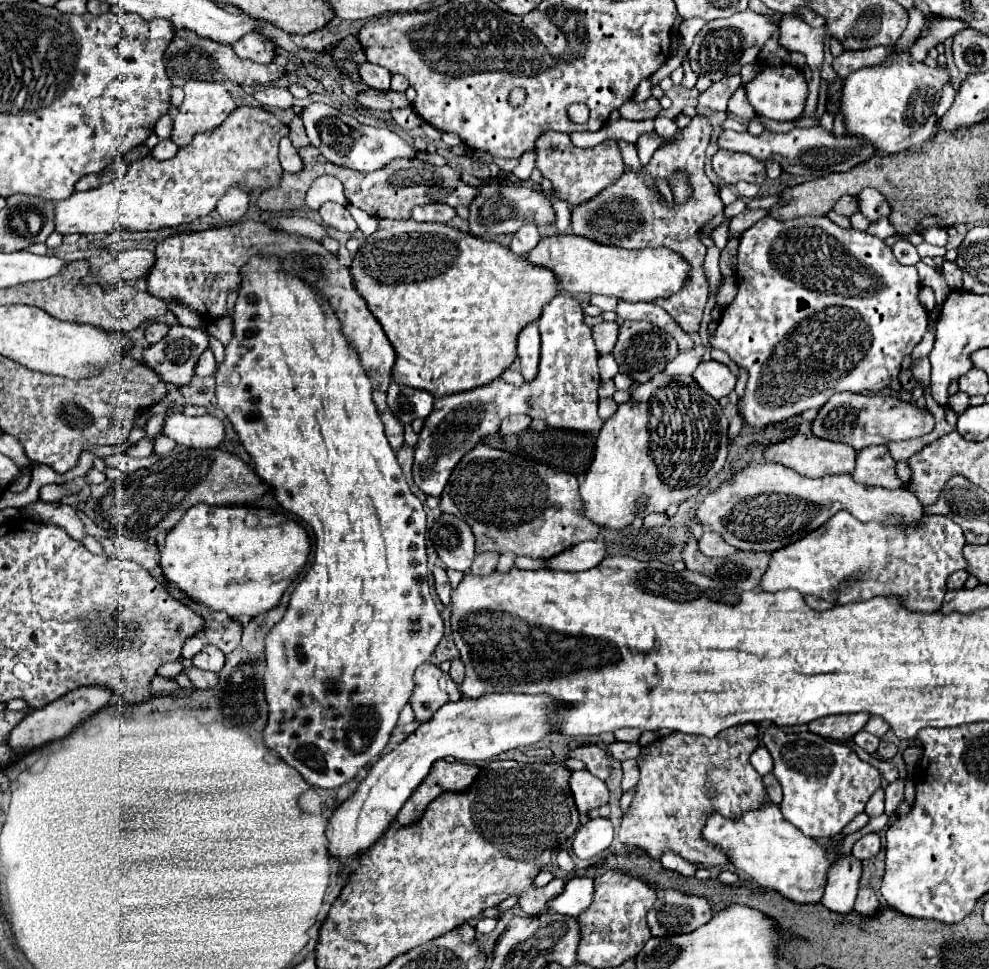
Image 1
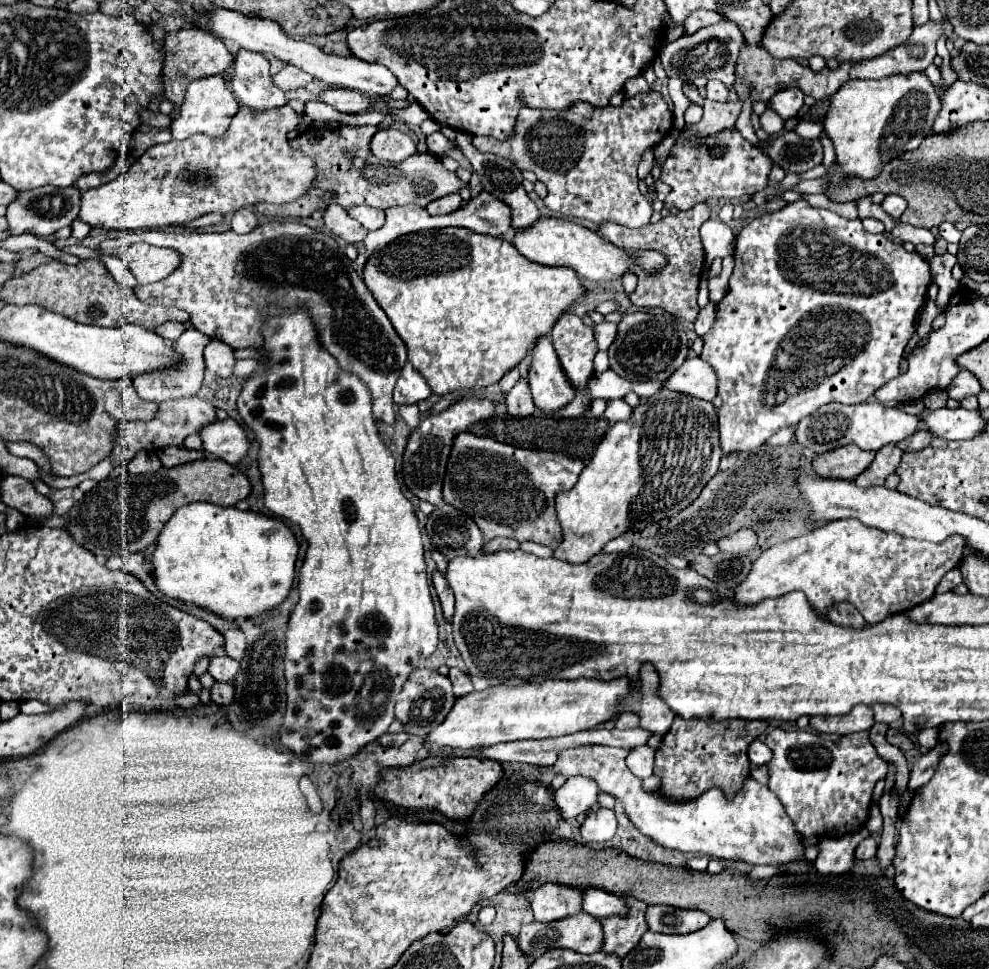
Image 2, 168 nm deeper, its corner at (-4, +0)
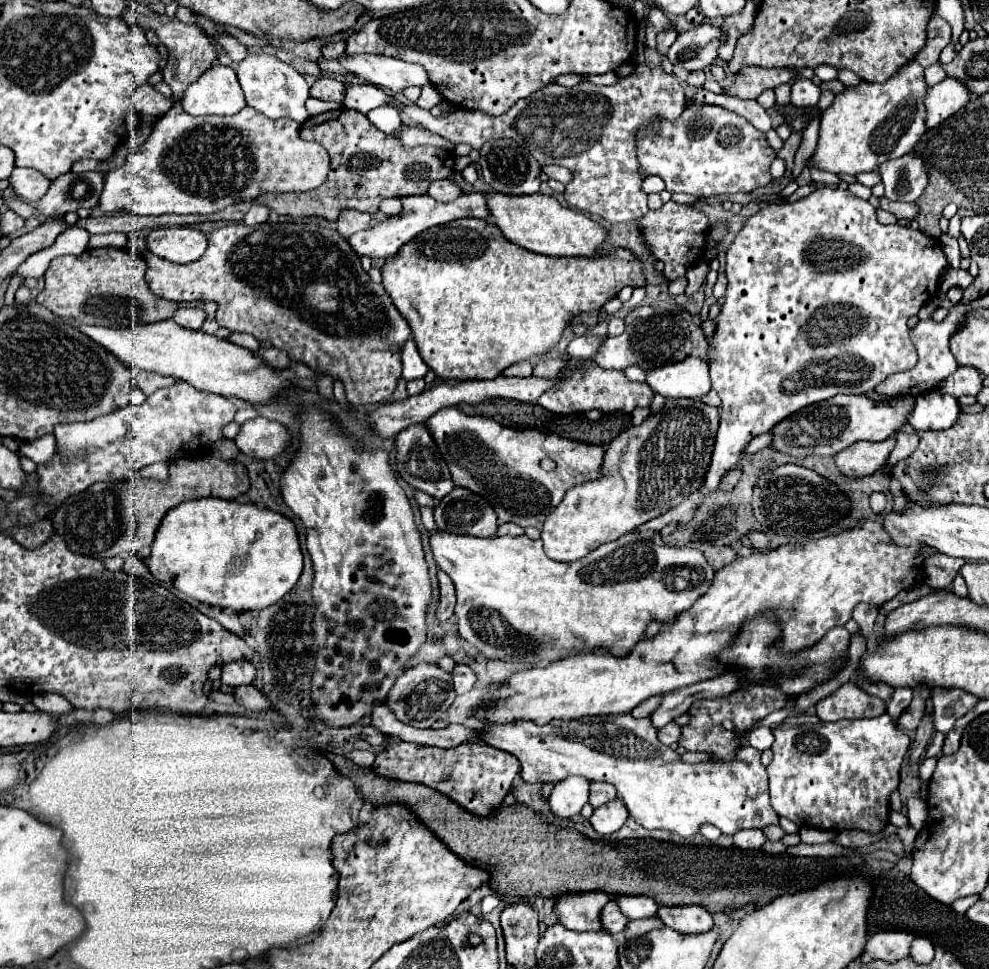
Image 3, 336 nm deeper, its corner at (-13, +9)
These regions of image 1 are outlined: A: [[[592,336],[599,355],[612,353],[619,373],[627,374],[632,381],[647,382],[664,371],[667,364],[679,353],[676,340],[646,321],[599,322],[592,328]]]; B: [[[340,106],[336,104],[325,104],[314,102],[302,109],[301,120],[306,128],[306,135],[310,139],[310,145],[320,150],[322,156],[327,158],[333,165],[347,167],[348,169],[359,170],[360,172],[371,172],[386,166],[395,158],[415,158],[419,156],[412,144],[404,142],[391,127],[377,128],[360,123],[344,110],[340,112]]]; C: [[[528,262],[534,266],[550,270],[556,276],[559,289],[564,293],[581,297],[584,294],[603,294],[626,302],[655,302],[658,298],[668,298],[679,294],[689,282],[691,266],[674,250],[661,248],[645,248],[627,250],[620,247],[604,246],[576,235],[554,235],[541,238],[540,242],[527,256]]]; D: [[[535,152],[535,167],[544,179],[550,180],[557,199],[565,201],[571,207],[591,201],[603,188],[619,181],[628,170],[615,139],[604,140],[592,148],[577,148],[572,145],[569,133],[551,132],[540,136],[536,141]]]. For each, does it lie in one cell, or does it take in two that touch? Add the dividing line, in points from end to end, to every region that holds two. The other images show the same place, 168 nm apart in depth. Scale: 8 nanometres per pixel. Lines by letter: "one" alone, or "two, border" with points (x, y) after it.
A: two, border (621, 322), (615, 345), (611, 349), (612, 352)
B: one
C: one
D: one

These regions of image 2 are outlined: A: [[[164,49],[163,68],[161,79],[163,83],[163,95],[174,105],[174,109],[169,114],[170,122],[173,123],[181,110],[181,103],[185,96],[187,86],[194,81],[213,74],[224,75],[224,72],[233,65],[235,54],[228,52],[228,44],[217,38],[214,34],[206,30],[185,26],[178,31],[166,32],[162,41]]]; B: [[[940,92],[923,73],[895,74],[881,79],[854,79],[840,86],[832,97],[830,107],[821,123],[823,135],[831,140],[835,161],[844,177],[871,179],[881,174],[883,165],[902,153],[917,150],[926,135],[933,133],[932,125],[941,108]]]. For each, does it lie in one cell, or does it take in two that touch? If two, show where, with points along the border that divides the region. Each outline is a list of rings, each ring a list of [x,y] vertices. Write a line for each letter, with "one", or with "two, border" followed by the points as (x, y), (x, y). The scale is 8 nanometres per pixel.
A: one
B: one

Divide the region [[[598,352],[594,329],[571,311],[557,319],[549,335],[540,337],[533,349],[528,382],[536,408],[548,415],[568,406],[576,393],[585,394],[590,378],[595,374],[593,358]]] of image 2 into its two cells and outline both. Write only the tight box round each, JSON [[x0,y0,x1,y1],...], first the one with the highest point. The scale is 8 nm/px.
[[549,311,598,394],[527,335,576,415]]

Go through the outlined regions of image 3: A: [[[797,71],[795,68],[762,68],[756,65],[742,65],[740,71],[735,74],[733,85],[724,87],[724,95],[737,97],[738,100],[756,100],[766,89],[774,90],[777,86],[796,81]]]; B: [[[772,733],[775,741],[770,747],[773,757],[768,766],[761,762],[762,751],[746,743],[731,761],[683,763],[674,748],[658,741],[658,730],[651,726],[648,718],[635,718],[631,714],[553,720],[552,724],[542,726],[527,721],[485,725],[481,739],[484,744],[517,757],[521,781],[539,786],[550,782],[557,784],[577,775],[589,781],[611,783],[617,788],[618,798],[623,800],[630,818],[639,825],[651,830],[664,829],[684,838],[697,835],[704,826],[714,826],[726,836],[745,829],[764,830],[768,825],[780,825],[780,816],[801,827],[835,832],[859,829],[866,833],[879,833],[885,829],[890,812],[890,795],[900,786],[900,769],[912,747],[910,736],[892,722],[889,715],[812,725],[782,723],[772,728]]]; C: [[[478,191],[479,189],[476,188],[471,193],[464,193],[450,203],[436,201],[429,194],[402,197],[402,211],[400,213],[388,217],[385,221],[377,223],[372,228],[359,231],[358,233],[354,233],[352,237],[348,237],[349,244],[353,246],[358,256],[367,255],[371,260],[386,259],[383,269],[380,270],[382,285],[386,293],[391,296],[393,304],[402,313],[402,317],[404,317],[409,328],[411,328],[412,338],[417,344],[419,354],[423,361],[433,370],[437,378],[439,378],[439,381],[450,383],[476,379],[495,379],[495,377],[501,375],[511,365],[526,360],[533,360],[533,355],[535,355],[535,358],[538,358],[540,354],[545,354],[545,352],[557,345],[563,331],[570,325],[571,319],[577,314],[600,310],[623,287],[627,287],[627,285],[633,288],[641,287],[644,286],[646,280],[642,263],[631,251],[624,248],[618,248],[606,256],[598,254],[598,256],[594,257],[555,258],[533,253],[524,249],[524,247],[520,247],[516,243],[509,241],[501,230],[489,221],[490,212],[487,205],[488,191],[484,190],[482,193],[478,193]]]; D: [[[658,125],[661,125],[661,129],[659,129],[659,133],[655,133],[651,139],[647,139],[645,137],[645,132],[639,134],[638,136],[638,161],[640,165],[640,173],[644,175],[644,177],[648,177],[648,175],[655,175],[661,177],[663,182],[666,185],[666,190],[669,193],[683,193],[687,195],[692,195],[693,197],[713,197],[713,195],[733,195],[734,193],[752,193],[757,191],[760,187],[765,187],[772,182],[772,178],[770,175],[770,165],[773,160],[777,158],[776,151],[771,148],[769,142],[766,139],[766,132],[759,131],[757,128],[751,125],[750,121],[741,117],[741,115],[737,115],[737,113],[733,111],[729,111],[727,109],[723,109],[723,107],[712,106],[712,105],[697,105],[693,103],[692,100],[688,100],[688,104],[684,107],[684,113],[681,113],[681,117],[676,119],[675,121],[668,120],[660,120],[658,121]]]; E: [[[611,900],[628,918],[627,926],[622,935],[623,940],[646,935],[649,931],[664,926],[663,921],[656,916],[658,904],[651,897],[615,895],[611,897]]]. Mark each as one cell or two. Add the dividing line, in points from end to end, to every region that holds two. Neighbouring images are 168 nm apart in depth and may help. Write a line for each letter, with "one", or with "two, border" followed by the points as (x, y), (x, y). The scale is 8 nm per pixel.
A: one
B: two, border (766, 766), (769, 802), (780, 815)
C: two, border (488, 221), (485, 218), (463, 217), (436, 224), (410, 238), (391, 258), (386, 260)
D: one
E: two, border (655, 916), (651, 915), (628, 920)

